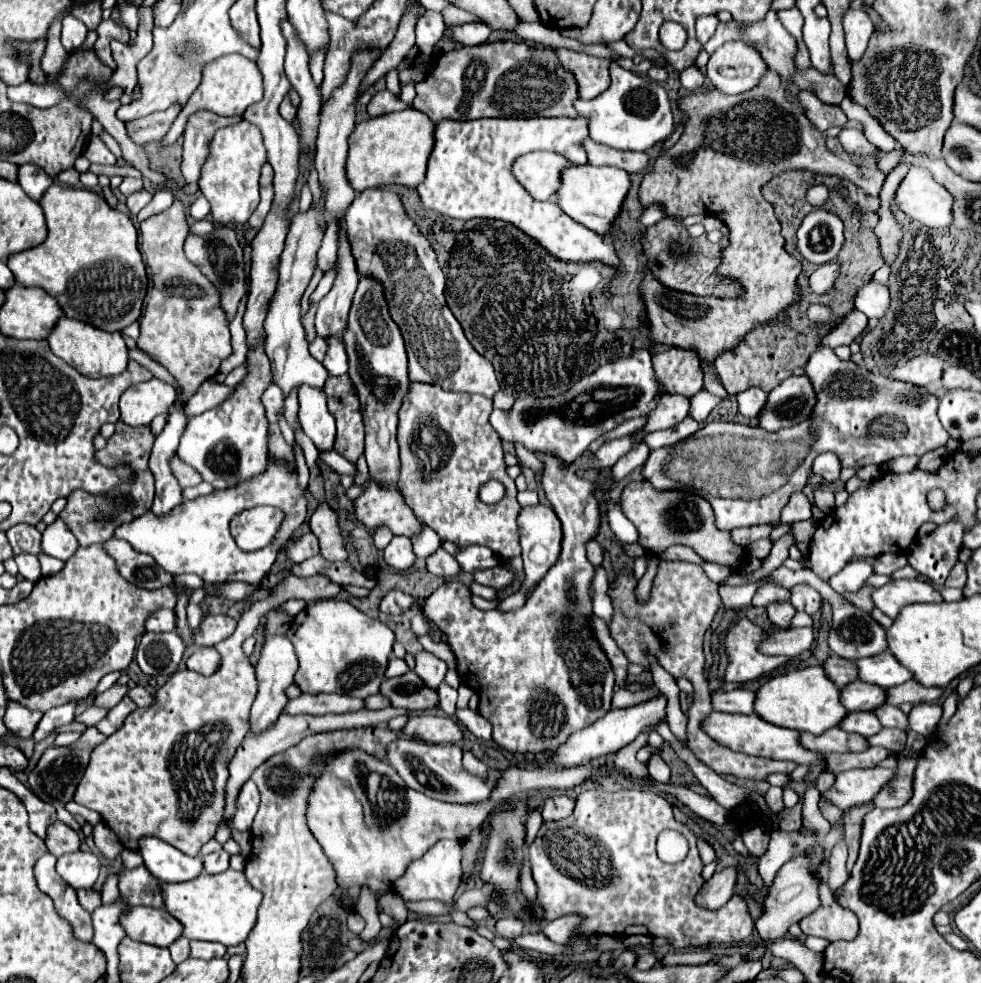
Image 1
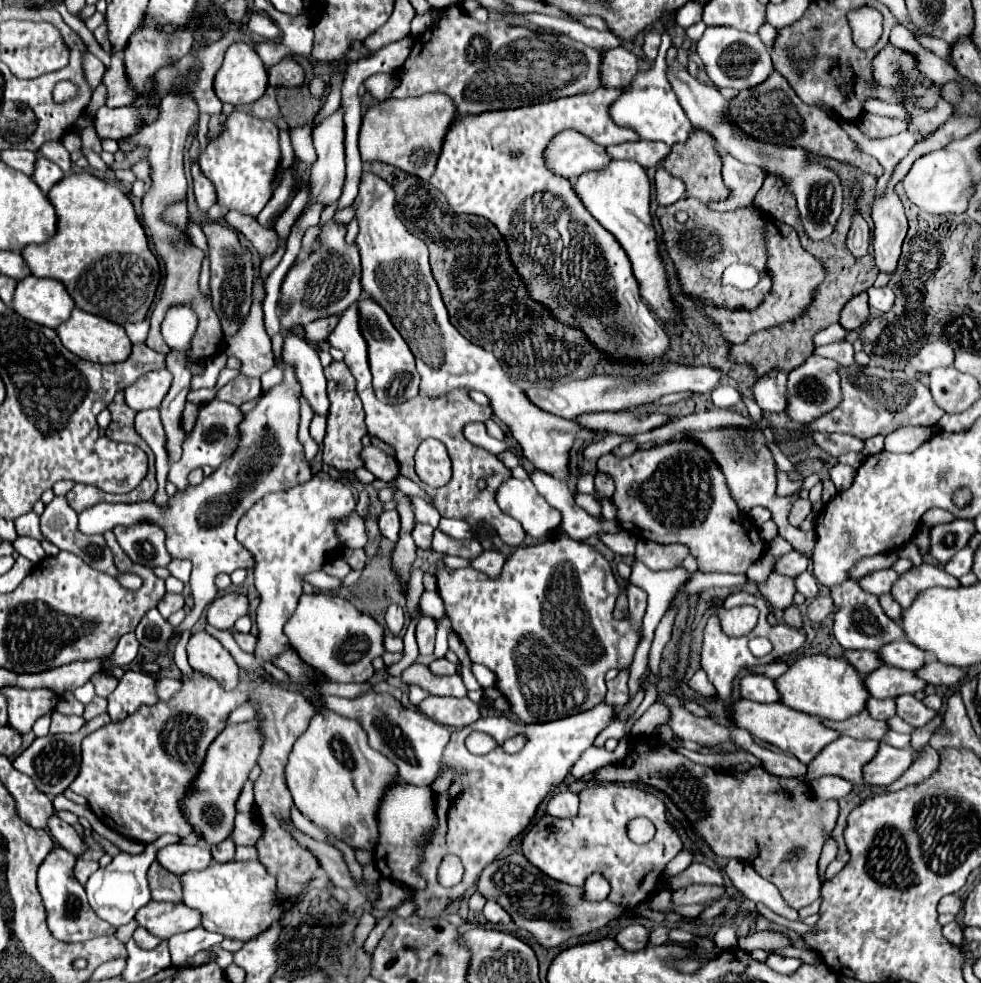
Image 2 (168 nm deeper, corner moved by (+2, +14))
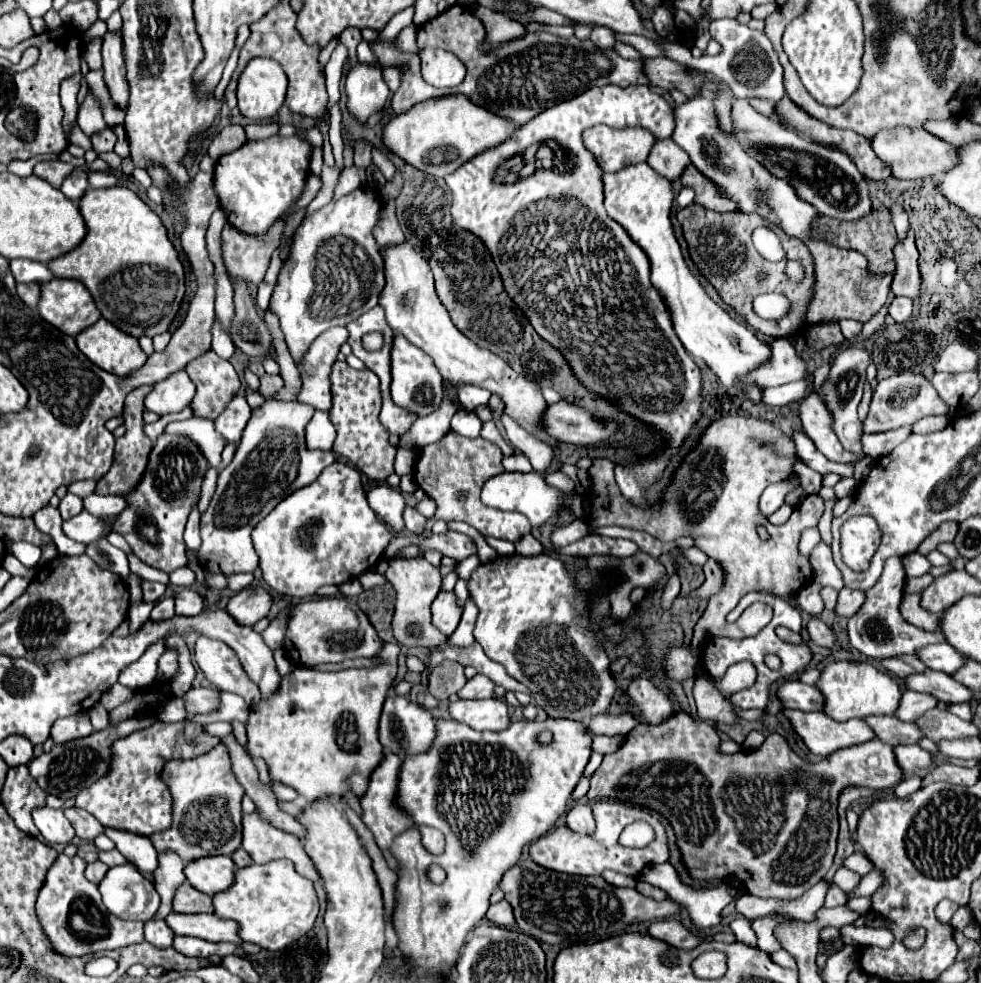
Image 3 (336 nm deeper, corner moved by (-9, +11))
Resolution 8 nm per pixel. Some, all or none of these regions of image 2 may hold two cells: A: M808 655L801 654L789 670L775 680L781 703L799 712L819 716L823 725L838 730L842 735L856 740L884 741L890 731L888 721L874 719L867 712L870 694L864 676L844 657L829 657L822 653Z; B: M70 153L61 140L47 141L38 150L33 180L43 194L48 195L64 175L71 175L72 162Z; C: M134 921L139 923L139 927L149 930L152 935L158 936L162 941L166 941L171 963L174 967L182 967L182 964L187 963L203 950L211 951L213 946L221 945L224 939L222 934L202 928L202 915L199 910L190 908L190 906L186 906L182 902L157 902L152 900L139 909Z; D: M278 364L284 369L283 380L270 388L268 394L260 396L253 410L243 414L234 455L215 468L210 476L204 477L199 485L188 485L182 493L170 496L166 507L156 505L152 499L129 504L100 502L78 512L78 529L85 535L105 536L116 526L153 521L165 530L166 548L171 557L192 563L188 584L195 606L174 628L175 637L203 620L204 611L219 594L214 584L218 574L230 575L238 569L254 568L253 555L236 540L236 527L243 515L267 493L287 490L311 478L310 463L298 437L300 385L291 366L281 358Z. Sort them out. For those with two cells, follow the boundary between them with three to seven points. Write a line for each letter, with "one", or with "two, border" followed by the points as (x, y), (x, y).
A: two, border (866, 709), (845, 719), (822, 719)
B: two, border (38, 155), (42, 155), (52, 161), (64, 174)
C: two, border (201, 927), (175, 933), (165, 940)
D: one

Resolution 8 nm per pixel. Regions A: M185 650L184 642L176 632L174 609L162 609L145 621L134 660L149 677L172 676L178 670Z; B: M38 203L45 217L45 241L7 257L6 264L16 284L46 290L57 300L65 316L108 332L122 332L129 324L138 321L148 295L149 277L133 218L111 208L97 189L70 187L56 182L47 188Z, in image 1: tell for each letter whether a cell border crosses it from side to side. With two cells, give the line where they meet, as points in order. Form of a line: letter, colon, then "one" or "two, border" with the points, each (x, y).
A: two, border (175, 631), (146, 631), (144, 633)
B: one

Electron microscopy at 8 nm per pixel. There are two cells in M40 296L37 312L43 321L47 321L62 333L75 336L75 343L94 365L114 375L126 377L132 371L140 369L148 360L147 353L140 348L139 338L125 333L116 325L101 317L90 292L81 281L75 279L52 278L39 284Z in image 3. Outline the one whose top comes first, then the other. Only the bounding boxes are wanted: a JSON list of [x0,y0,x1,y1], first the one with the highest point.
[[37,278,101,335],[75,316,148,377]]

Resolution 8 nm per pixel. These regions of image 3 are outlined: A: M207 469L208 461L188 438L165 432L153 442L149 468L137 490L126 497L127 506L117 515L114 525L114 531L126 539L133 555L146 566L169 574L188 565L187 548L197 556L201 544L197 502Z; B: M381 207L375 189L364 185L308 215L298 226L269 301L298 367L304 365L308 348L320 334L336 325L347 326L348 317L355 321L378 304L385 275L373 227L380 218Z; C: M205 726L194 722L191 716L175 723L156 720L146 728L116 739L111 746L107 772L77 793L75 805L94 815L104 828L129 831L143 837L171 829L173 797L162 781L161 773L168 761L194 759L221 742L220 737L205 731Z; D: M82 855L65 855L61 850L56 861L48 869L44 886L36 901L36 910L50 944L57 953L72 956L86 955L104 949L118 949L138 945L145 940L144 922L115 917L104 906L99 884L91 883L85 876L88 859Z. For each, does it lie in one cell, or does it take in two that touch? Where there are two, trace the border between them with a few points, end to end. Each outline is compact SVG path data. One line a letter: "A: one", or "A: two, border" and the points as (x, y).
A: two, border (196, 504), (189, 510), (182, 534), (184, 544), (187, 547)
B: one
C: one
D: one

